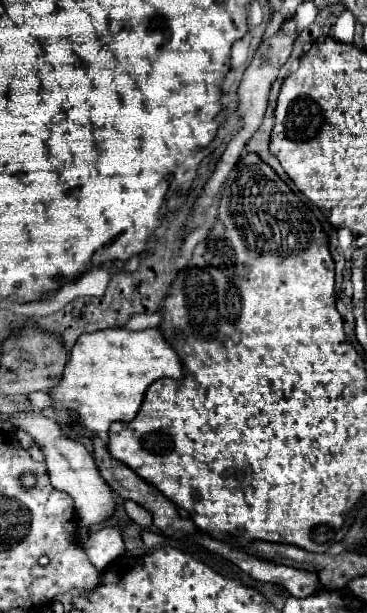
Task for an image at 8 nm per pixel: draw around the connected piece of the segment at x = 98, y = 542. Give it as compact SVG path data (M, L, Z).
M107 526L99 532L93 532L85 540L83 548L85 548L91 564L103 572L111 562L115 562L119 556L125 554L123 530L119 526Z

